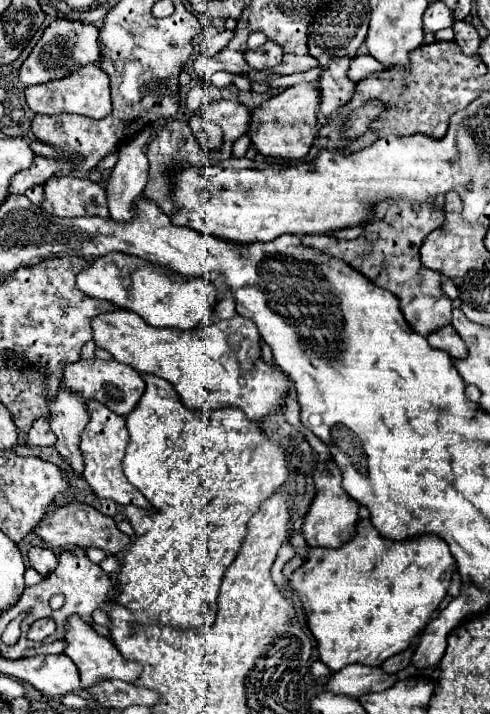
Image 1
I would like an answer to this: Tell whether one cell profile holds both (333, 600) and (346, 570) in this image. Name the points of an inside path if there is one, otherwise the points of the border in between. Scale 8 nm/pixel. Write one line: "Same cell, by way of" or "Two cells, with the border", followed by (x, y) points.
Same cell, by way of (338, 584)

